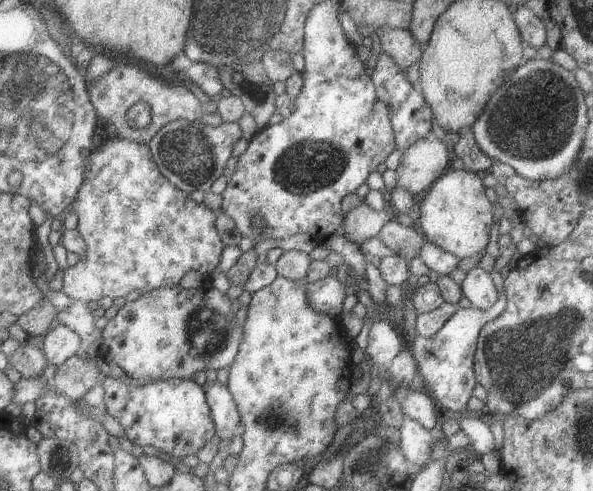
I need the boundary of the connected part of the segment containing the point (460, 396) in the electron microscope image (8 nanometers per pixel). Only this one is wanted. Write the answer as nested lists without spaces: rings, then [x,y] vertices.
[[[504,288],[498,293],[498,299],[486,309],[477,307],[458,307],[449,317],[449,320],[429,338],[414,334],[411,338],[411,354],[415,359],[418,372],[422,376],[421,384],[426,384],[431,398],[439,402],[439,408],[446,408],[458,414],[465,410],[465,403],[476,385],[476,376],[473,370],[473,358],[476,349],[478,332],[486,322],[493,320],[506,305]]]

